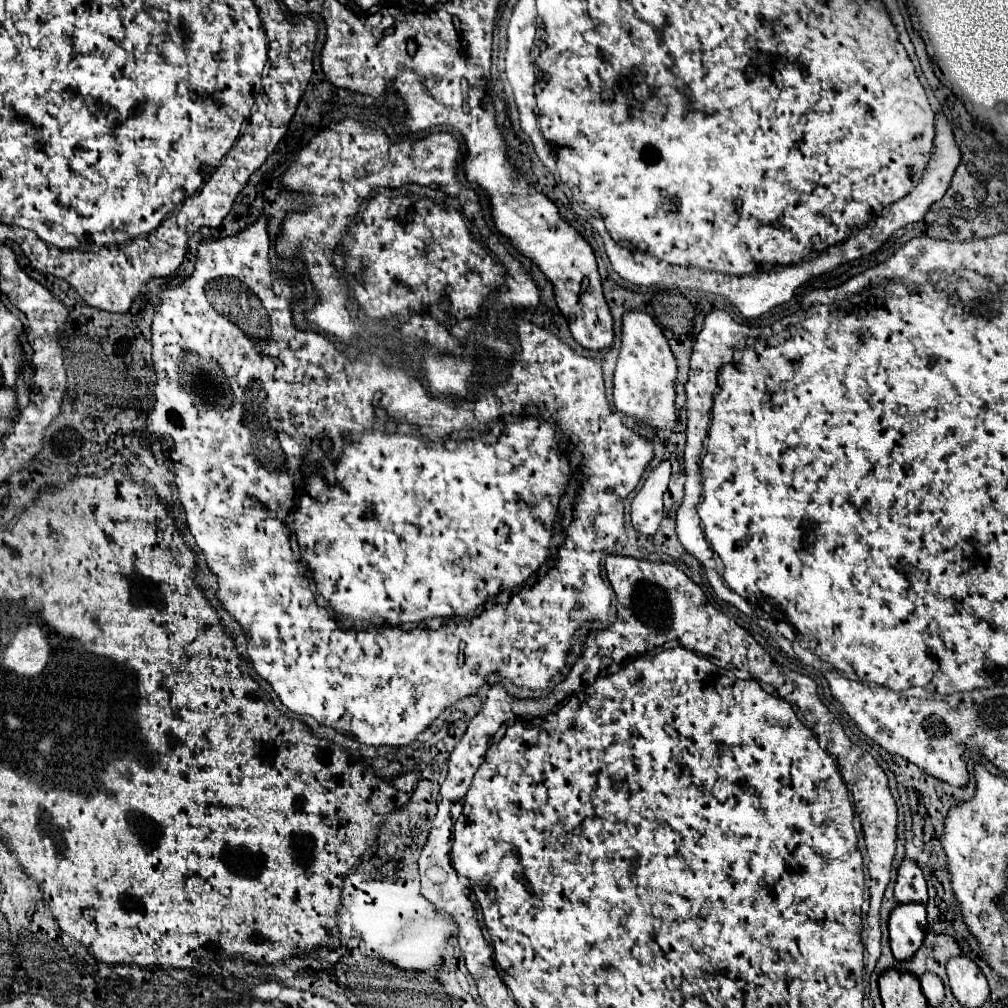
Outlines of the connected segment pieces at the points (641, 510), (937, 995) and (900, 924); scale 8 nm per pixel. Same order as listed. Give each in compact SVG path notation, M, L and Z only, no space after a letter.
M664 460L650 472L648 480L632 500L632 526L640 534L654 534L662 522L662 494L670 478L670 462Z
M924 972L924 976L920 978L920 984L930 1006L938 1006L944 1000L944 984L940 976L936 976L934 972Z
M898 904L890 912L890 946L896 960L910 958L926 936L926 906L924 904Z

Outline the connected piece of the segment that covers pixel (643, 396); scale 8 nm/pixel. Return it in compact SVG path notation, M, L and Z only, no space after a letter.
M626 310L622 316L622 346L614 370L614 406L660 430L672 430L678 422L676 410L676 360L654 318L640 310Z

